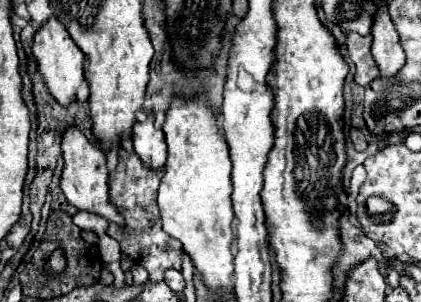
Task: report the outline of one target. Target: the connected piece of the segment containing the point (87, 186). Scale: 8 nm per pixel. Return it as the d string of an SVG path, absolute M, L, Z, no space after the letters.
M71 127L63 135L61 149L63 149L63 159L65 159L63 177L61 177L61 189L63 189L65 197L67 197L67 201L73 207L81 209L81 211L101 215L109 223L117 223L119 227L123 227L123 217L119 217L117 209L109 201L109 185L107 185L109 171L105 167L105 153L101 151L101 147L91 145L89 139L77 127Z

